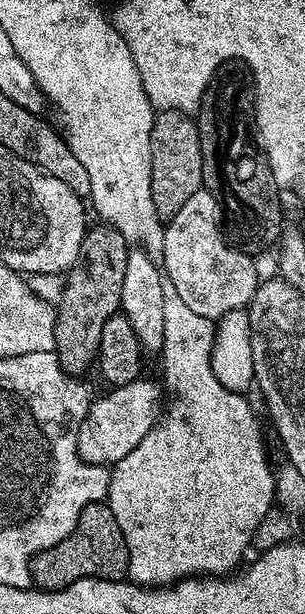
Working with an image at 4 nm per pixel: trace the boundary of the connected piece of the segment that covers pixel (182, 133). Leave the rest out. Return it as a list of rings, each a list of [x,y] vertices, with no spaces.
[[[157,111],[153,116],[151,129],[151,197],[155,200],[155,209],[163,221],[168,221],[187,205],[187,197],[195,197],[195,193],[202,190],[205,178],[203,177],[203,153],[199,141],[197,120],[193,115],[185,115],[182,111]]]

